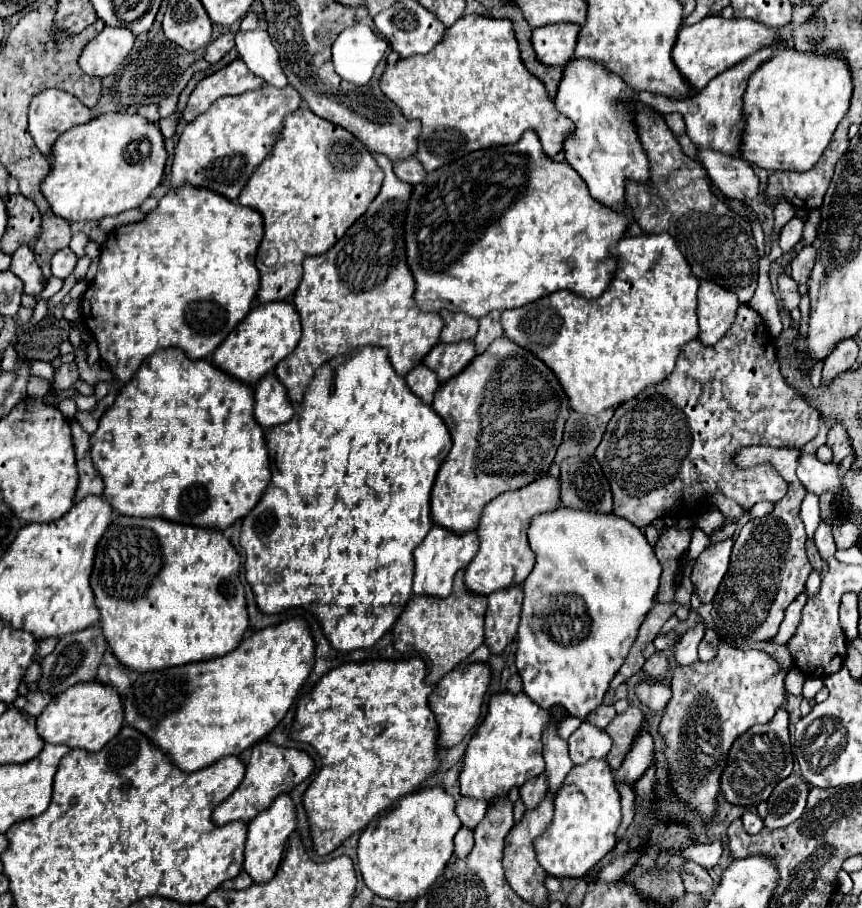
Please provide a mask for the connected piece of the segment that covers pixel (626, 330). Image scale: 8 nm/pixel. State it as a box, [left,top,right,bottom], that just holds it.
[502,235,698,415]

